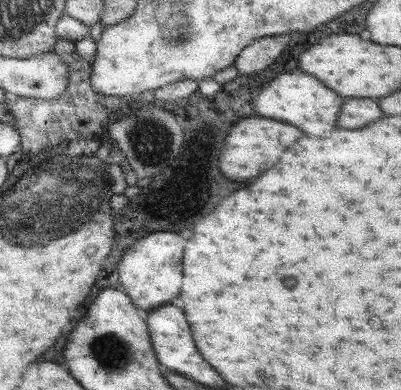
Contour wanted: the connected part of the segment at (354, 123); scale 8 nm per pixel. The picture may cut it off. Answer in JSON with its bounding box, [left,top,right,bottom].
[336,99,382,129]

